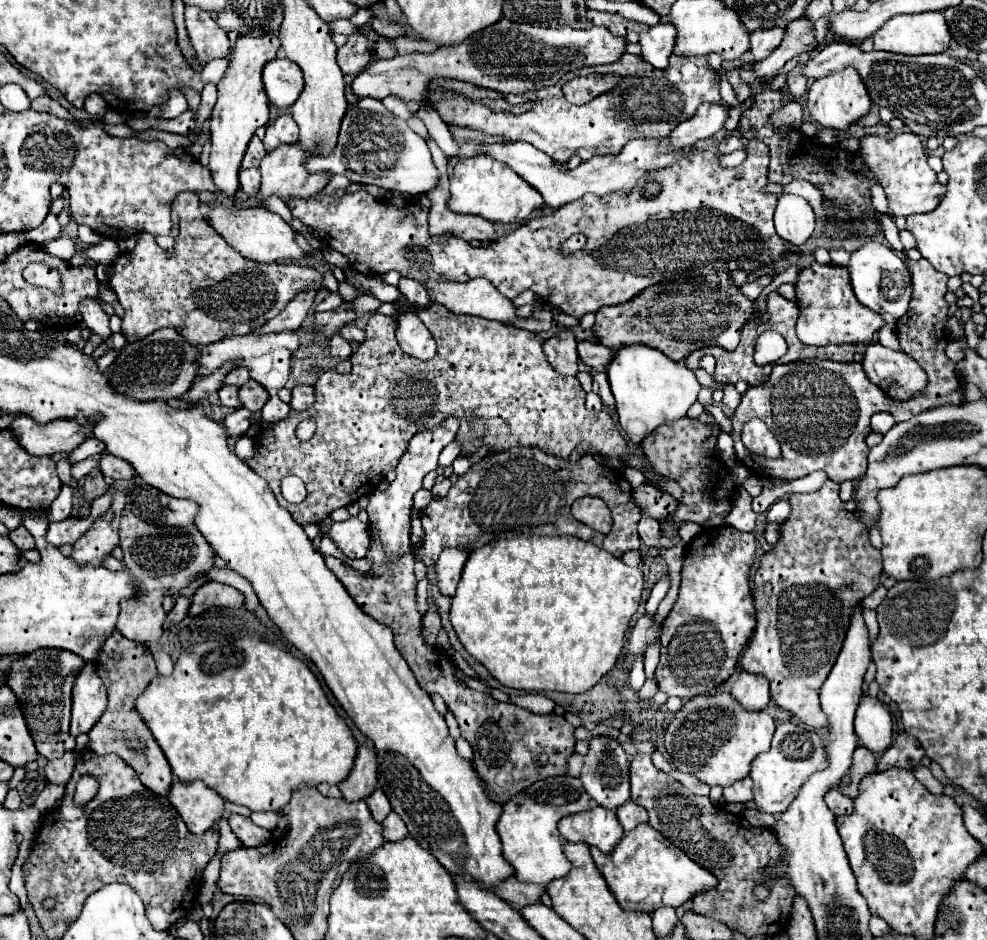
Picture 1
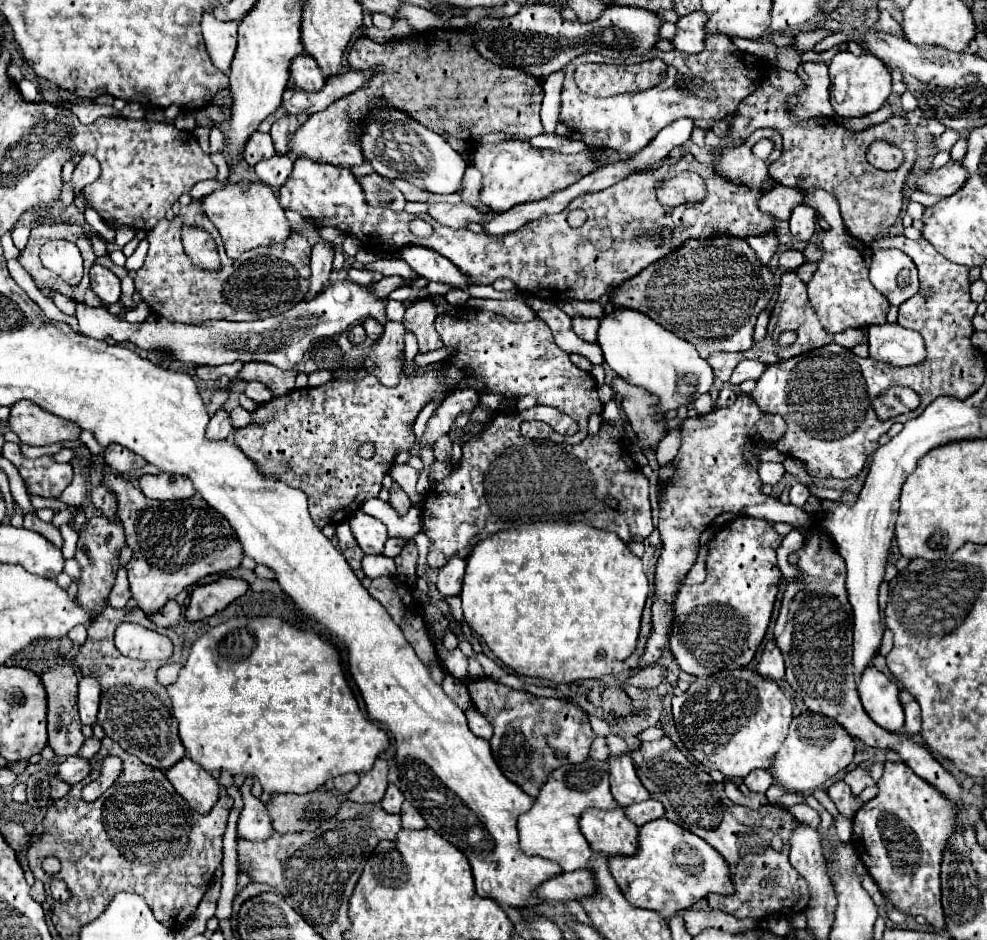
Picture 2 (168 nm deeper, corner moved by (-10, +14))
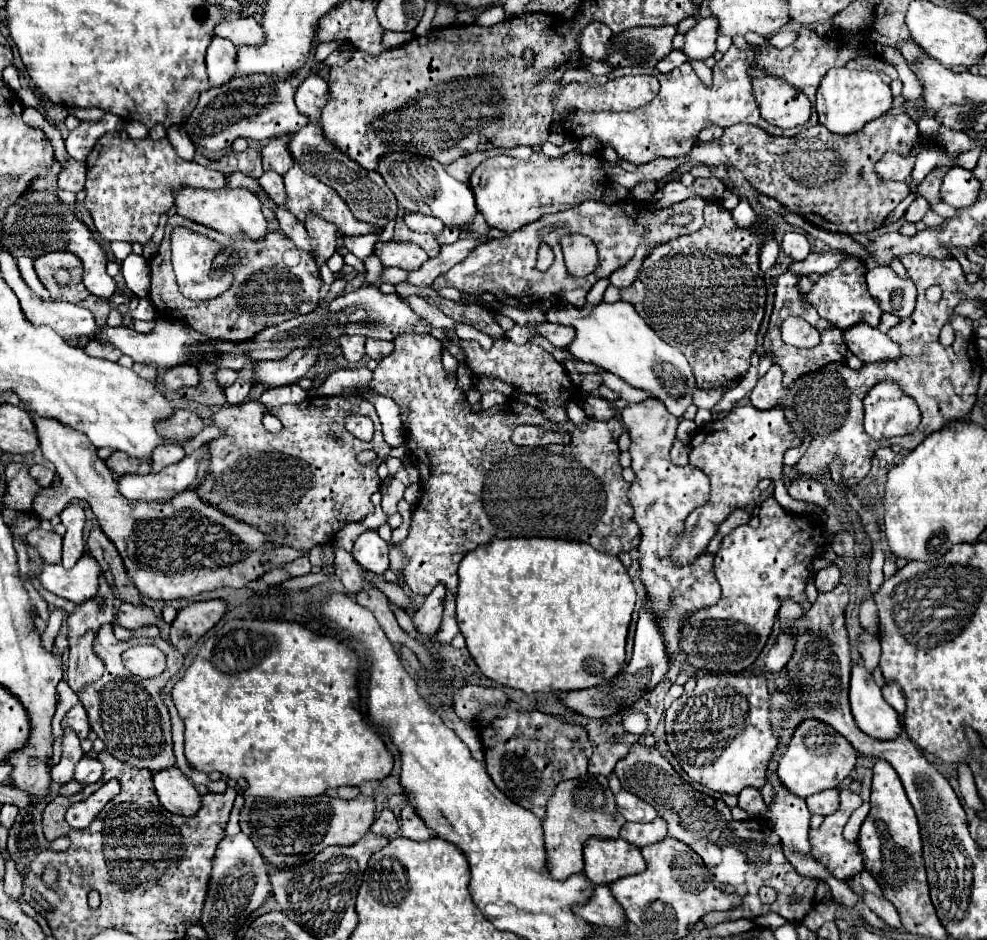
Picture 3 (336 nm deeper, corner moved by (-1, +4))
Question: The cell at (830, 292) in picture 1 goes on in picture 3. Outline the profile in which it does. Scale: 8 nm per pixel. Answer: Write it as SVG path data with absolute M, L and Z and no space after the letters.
M854 256L846 258L842 262L842 268L822 274L818 278L818 282L814 284L812 292L806 294L806 298L818 310L818 314L822 318L826 318L830 324L838 326L840 330L846 330L858 322L866 322L872 328L878 328L878 322L882 316L880 306L872 300L872 296L868 294L868 288L866 288L866 266L860 258L854 258Z

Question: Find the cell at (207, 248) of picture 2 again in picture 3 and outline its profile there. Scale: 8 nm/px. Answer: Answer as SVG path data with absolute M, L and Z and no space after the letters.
M176 228L176 232L172 234L172 264L174 264L176 278L178 278L178 288L180 288L180 292L184 292L186 298L208 302L212 298L222 296L230 288L230 284L234 280L234 276L230 274L230 266L224 268L220 278L212 278L212 274L214 274L212 260L222 250L224 248L218 242L214 242L214 240L210 240L206 236L200 236L196 232L188 232L186 228Z

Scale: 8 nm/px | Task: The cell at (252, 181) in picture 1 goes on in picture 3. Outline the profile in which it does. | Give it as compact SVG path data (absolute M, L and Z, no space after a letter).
M264 172L260 178L258 178L260 186L264 188L264 192L276 202L276 204L284 204L286 202L286 190L284 190L284 184L282 184L282 176L276 174L276 172Z

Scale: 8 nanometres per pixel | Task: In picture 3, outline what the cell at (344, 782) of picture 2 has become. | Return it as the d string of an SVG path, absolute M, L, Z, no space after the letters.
M340 786L340 788L334 788L334 790L328 790L326 792L328 796L336 796L336 798L344 798L344 800L352 800L360 794L360 788L354 788L354 786Z

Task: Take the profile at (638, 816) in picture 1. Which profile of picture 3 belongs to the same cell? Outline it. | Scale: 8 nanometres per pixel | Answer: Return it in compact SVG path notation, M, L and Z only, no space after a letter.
M662 818L654 820L652 824L632 824L632 822L628 822L620 830L620 836L626 842L638 846L638 848L644 848L648 844L656 844L656 842L664 840L666 834L668 834L668 830L666 830L666 822Z

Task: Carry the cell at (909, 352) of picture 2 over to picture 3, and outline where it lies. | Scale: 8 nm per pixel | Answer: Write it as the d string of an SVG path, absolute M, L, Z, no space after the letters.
M856 324L854 328L844 330L844 342L848 350L854 356L858 356L864 364L878 360L892 360L900 356L898 344L868 324Z

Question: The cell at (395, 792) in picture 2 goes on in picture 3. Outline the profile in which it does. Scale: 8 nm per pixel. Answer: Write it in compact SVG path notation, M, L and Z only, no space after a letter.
M382 810L378 814L378 818L374 820L372 828L370 828L374 834L378 836L386 836L386 838L394 838L394 834L398 834L398 818L392 814L392 810Z

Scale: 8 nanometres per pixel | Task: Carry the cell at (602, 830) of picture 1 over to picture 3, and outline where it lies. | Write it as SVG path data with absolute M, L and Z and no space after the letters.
M588 840L584 846L584 874L592 884L612 884L618 878L646 870L640 848L626 840Z

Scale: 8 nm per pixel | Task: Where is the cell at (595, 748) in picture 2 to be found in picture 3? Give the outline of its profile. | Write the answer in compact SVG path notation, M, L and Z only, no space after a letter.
M604 742L604 744L598 744L594 746L594 754L590 758L590 766L588 766L588 772L590 774L602 774L602 776L608 776L616 762L628 752L630 748L626 744L610 744L610 742Z

